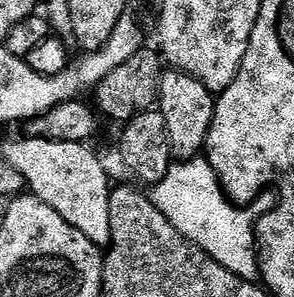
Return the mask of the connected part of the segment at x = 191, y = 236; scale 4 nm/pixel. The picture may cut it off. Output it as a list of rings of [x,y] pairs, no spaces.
[[[206,158],[171,163],[166,177],[159,184],[153,185],[152,199],[164,218],[168,218],[168,222],[172,222],[180,234],[184,234],[197,248],[231,270],[241,269],[242,259],[246,256],[246,244],[255,243],[256,225],[276,203],[275,193],[267,190],[252,206],[235,204],[223,192],[222,183],[218,181],[218,175]]]

